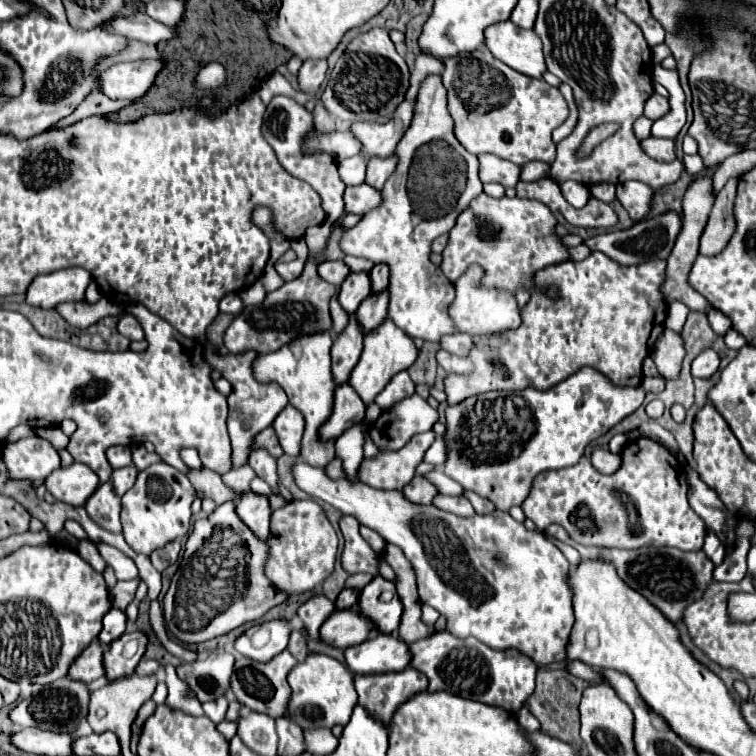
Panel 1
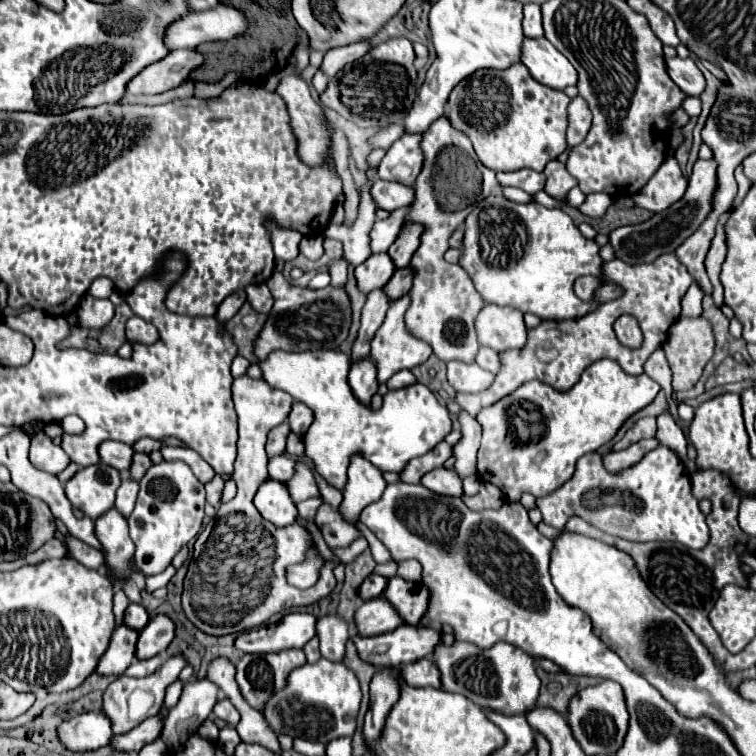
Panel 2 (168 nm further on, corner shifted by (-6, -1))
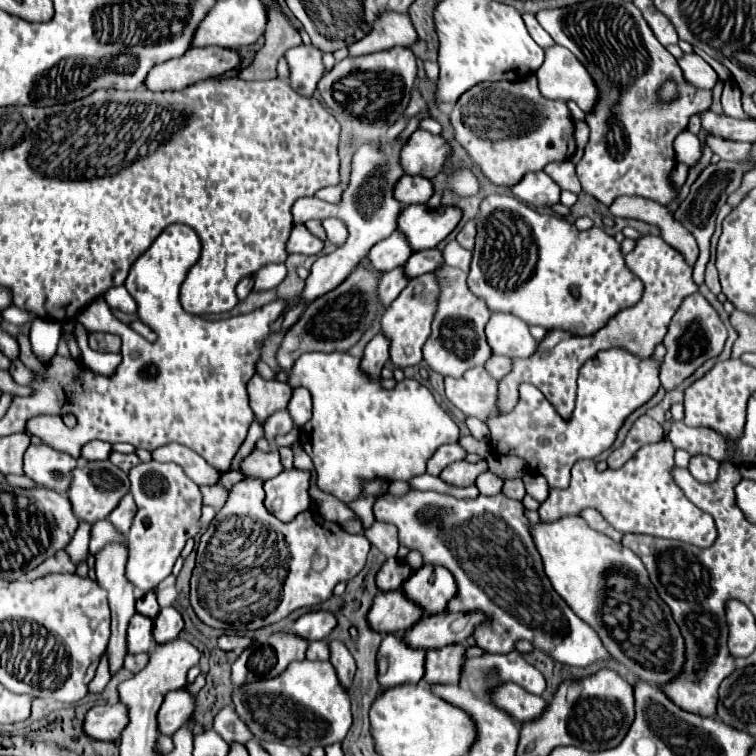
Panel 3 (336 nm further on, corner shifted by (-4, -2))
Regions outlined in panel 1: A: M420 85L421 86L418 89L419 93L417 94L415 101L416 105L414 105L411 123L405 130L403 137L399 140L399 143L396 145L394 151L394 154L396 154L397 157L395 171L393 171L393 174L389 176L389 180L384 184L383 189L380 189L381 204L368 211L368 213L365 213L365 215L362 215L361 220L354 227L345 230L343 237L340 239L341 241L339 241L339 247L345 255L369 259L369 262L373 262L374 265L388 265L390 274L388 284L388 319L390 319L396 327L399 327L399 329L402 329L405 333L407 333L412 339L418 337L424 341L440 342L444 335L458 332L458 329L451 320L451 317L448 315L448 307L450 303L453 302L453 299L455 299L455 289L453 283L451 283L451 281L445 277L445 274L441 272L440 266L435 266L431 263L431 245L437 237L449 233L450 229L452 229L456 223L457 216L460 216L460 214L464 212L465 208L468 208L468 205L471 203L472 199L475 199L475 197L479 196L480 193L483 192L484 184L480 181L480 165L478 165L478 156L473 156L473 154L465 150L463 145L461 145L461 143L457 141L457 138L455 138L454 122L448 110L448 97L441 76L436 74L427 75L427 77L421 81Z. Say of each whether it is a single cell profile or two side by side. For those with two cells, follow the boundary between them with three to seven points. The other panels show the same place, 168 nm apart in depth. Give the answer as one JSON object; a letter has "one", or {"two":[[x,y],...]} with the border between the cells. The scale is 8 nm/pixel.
{"A":"one"}

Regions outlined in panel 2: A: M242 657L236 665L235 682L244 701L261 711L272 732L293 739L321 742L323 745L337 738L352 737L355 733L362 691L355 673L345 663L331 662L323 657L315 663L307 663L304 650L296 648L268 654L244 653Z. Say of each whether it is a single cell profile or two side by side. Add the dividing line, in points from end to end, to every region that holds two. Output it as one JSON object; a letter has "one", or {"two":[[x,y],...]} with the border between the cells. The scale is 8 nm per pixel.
{"A":{"two":[[306,663],[298,665],[287,676],[286,683],[265,702],[262,711]]}}

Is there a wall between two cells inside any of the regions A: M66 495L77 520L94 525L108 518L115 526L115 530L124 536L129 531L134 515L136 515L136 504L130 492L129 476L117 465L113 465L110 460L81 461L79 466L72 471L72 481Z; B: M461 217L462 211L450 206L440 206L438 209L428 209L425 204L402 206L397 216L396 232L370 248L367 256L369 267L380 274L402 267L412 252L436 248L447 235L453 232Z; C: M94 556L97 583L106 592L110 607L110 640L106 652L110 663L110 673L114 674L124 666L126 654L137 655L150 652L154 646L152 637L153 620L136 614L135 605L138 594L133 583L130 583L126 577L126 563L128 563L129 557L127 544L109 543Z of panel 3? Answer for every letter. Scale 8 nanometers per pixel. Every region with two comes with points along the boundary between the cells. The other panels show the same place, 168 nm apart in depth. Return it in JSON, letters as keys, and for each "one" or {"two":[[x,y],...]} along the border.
{"A":{"two":[[130,492],[118,502],[108,517]]},"B":{"two":[[396,232],[408,243],[412,251]]},"C":{"two":[[136,614],[128,622],[125,631],[126,653]]}}

